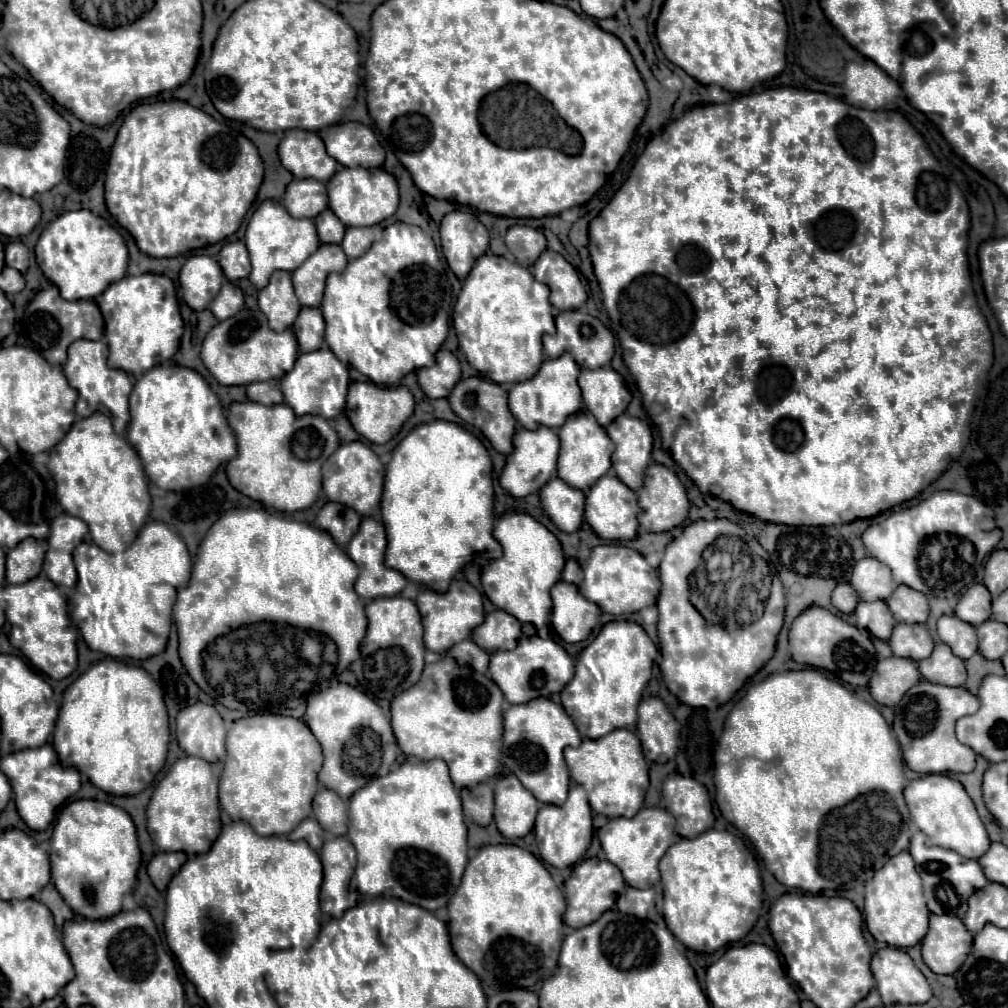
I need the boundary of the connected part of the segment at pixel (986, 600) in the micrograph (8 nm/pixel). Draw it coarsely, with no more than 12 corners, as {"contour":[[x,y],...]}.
{"contour":[[973,585],[957,603],[955,615],[979,627],[991,617],[991,595]]}

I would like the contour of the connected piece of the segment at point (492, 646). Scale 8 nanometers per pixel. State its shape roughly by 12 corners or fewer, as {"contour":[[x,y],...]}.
{"contour":[[501,609],[471,639],[487,653],[517,647],[521,623]]}

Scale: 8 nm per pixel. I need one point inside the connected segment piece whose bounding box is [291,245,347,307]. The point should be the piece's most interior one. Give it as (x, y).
(309, 280)

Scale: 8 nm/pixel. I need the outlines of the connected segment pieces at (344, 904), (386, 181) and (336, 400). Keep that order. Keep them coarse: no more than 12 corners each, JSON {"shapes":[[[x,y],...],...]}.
{"shapes":[[[329,837],[323,865],[321,911],[341,917],[361,898],[349,888],[355,847]],[[339,169],[327,183],[347,227],[377,225],[399,205],[383,169]],[[321,347],[281,379],[295,415],[337,417],[347,367]]]}

